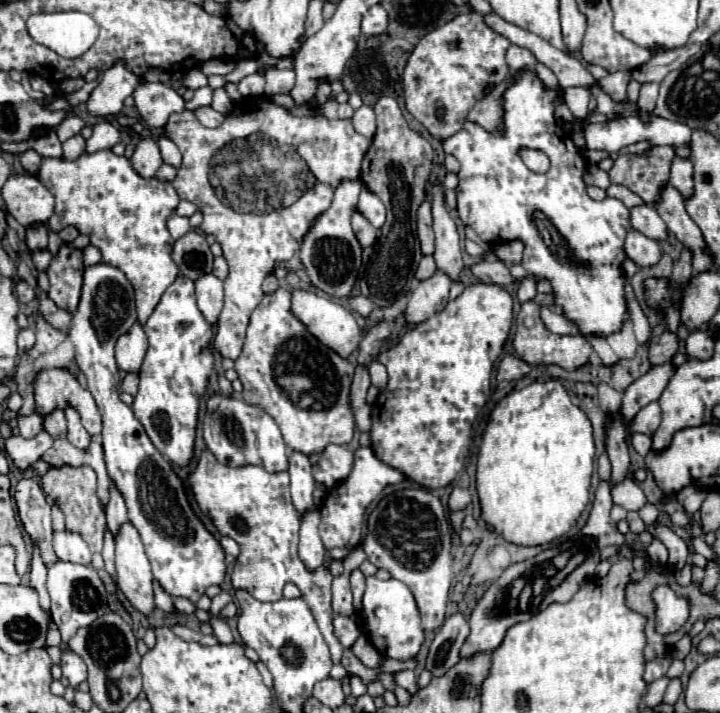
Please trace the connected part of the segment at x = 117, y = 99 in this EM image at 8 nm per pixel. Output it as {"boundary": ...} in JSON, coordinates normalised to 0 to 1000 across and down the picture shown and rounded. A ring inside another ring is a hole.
{"boundary":[[[164,86],[156,97],[142,102],[139,119],[125,130],[119,142],[122,158],[128,164],[147,164],[161,161],[172,150],[172,139],[183,133],[192,119],[192,108],[175,97],[169,86]]]}

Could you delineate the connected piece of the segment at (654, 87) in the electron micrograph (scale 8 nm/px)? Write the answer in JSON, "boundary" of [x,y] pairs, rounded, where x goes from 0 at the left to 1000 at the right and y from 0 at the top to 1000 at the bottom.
{"boundary":[[[894,116],[892,119],[889,139],[886,139],[886,147],[892,150],[892,158],[889,158],[892,167],[906,164],[906,153],[908,153],[908,144],[914,139],[914,125],[917,125],[917,116]]]}

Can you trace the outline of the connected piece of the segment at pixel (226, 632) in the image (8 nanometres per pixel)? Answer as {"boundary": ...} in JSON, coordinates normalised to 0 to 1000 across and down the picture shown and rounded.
{"boundary":[[[292,865],[292,877],[296,881],[297,892],[301,895],[304,902],[321,903],[325,900],[321,882],[313,870],[306,865]]]}

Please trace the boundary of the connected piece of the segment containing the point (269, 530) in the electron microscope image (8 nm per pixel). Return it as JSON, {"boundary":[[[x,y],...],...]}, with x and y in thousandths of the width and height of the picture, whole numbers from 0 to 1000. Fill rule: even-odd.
{"boundary":[[[289,630],[281,635],[272,661],[264,666],[267,691],[281,719],[292,722],[308,750],[322,753],[333,764],[333,778],[322,801],[325,826],[342,826],[358,843],[386,843],[392,837],[392,823],[400,815],[408,818],[442,871],[442,879],[458,907],[461,927],[472,930],[478,907],[469,896],[464,896],[458,849],[458,818],[464,809],[450,792],[436,801],[425,798],[411,776],[417,725],[403,705],[400,677],[397,661],[375,666],[364,655],[314,655],[303,649]]]}

